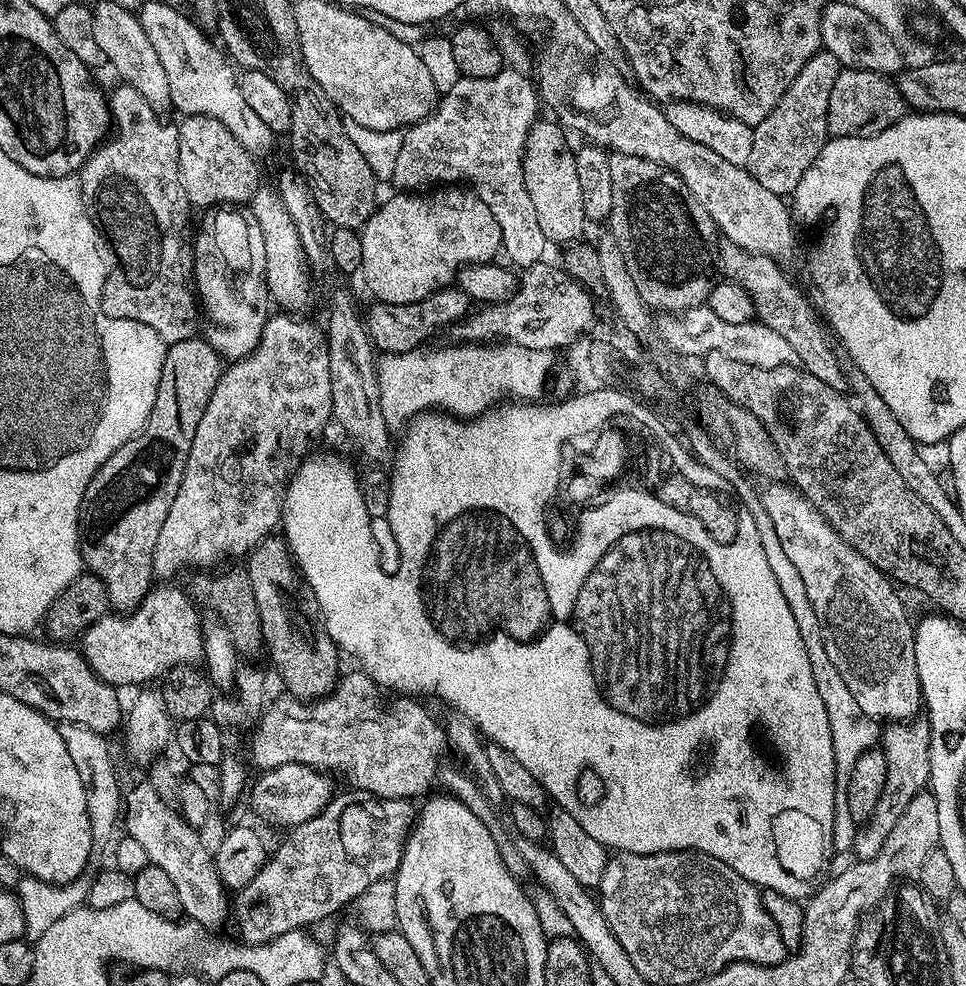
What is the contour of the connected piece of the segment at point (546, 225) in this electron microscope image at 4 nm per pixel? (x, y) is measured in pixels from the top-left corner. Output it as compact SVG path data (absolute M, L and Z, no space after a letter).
M541 119L539 122L532 125L532 129L528 132L528 143L524 150L524 181L526 182L526 194L530 194L530 202L534 202L534 214L538 214L538 226L542 226L542 234L550 242L556 242L556 240L570 240L566 242L576 242L580 235L584 232L586 227L586 221L584 219L584 211L582 210L582 189L578 186L578 166L576 165L576 154L573 145L568 145L568 140L565 129L561 127L559 123Z

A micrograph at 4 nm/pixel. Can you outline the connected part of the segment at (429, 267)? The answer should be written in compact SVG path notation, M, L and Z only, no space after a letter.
M440 186L435 190L425 191L423 194L392 194L388 201L381 203L377 207L376 212L371 219L364 224L359 231L362 238L362 266L359 275L364 276L364 284L368 287L368 292L373 297L373 301L382 304L405 304L406 302L418 302L422 298L426 298L430 294L440 291L441 288L449 287L459 277L461 269L473 264L487 264L497 259L498 253L501 251L500 231L498 230L498 221L495 220L494 214L490 214L490 206L486 206L486 202L482 202L482 198L478 198L475 192L464 186Z

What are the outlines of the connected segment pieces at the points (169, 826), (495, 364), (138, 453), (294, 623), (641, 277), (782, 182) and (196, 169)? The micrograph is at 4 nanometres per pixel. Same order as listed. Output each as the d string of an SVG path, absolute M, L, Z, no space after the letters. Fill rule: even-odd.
M147 782L140 784L132 792L132 809L128 812L127 835L134 838L137 849L143 855L145 852L148 855L147 859L151 863L158 865L162 870L166 870L167 876L170 877L170 882L174 882L174 890L178 890L183 915L186 914L190 919L197 920L204 928L218 927L227 916L228 919L230 916L230 896L224 893L225 881L222 879L221 869L218 864L218 869L216 869L216 864L212 861L212 856L208 853L207 846L200 841L201 833L193 828L177 809L166 806L166 802L162 802L162 798L158 798L158 794L154 794L154 790Z
M452 342L449 343L449 348L428 348L432 346L421 346L410 350L409 352L385 352L375 361L376 374L378 381L378 390L381 391L381 410L384 417L384 421L387 422L389 429L400 430L405 427L414 417L426 412L427 410L440 407L449 410L460 418L471 418L479 415L481 412L487 411L496 401L494 401L502 392L513 392L513 397L521 398L526 402L536 402L541 399L540 396L550 384L550 377L553 375L554 368L552 370L552 356L551 351L544 351L542 349L527 348L521 344L515 344L513 342Z
M193 338L167 345L158 394L147 424L133 440L110 454L108 461L86 486L80 503L80 558L83 567L102 581L108 603L117 613L136 611L144 595L153 587L152 559L158 546L158 530L162 530L162 522L166 522L166 514L170 514L170 502L174 502L174 494L178 494L178 486L186 470L186 458L190 458L194 430L198 422L202 422L206 402L210 402L210 394L214 386L218 386L221 371L222 357L208 345L207 339Z
M280 538L264 539L248 553L246 571L250 586L254 586L254 602L258 602L263 651L268 652L281 682L288 687L292 695L289 697L300 702L315 702L331 696L342 675L342 656L334 641L328 637L323 623L316 621L315 624L300 601L302 584L287 543Z
M612 152L608 161L610 182L614 186L614 202L606 224L607 227L612 227L612 236L617 244L615 247L626 262L626 270L630 278L634 278L634 286L638 286L638 294L644 299L644 303L649 309L661 310L666 314L685 312L707 305L710 290L714 290L722 276L722 240L710 214L706 214L698 198L690 194L686 182L682 182L677 172L671 172L669 168L650 162L646 158L622 152Z
M823 50L815 52L806 62L806 66L802 66L802 70L798 70L798 78L794 78L794 82L790 82L790 86L786 90L786 94L782 94L778 106L774 106L774 110L770 110L770 114L766 114L766 118L762 118L762 122L758 122L752 128L752 145L746 167L754 179L762 182L762 186L766 186L766 190L778 194L781 198L787 197L787 192L788 195L795 193L798 182L802 182L802 174L806 174L806 170L810 170L814 158L818 158L822 146L828 143L830 139L828 134L830 90L834 90L834 81L837 80L840 71L842 71L842 66L838 62L838 58L834 58L834 54Z
M185 116L178 127L178 166L189 205L244 206L262 186L257 157L244 149L242 142L209 116Z

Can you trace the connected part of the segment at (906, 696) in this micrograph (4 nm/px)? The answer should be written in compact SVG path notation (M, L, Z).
M776 484L762 492L764 509L774 522L774 530L778 540L782 542L782 550L786 550L786 558L794 562L802 582L806 585L806 594L814 606L814 614L818 614L818 622L822 626L822 642L826 642L826 654L830 654L830 662L838 666L838 674L850 686L850 694L858 701L858 706L867 716L880 722L907 722L921 711L922 697L920 679L914 654L916 634L913 621L908 621L908 612L900 601L897 585L889 577L871 564L854 546L850 546L828 523L817 508L805 498L795 487Z

